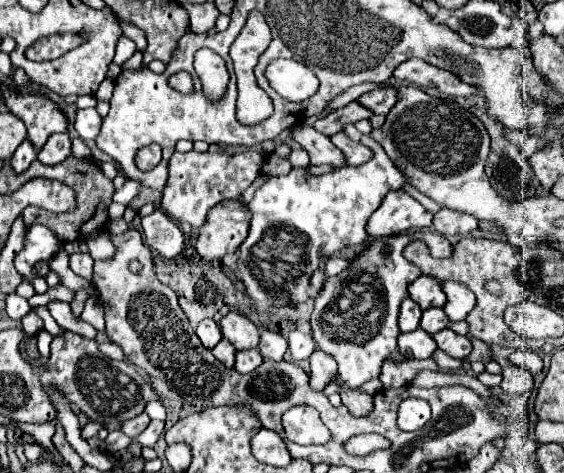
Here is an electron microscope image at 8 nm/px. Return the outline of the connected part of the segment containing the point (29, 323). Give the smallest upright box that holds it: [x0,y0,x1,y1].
[22,310,43,335]

